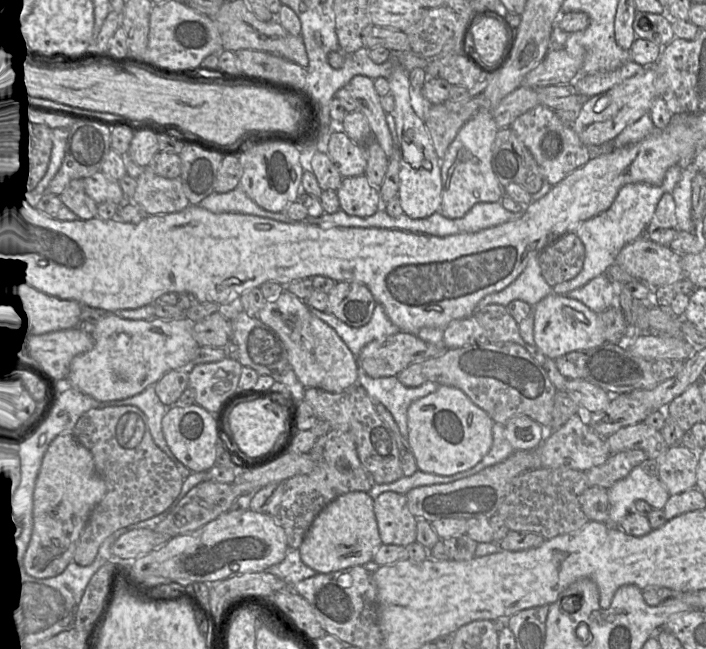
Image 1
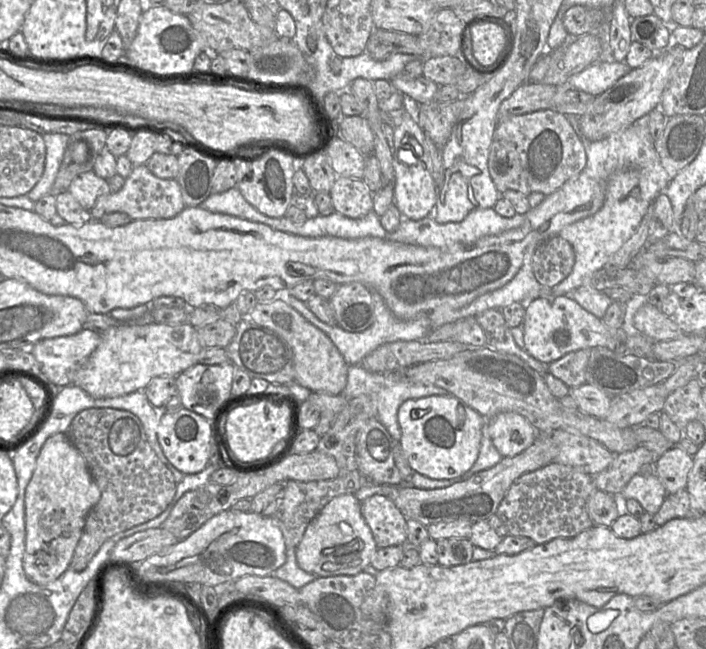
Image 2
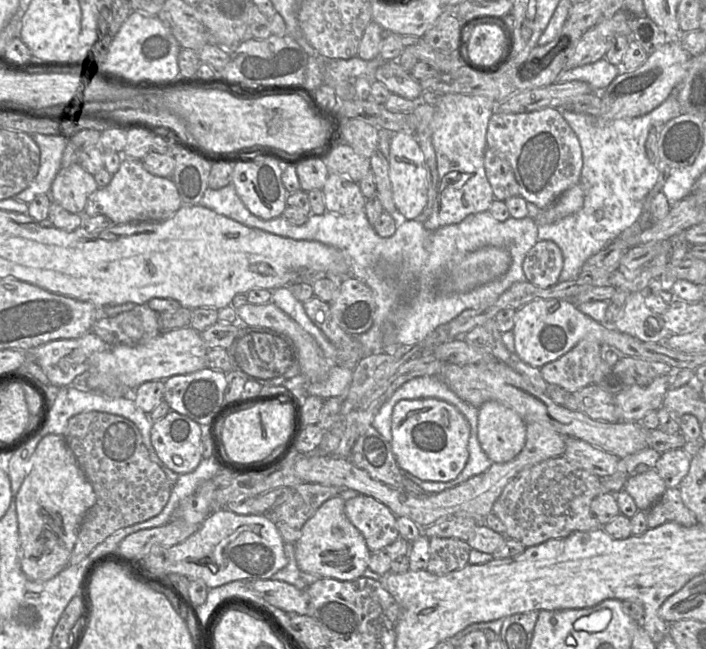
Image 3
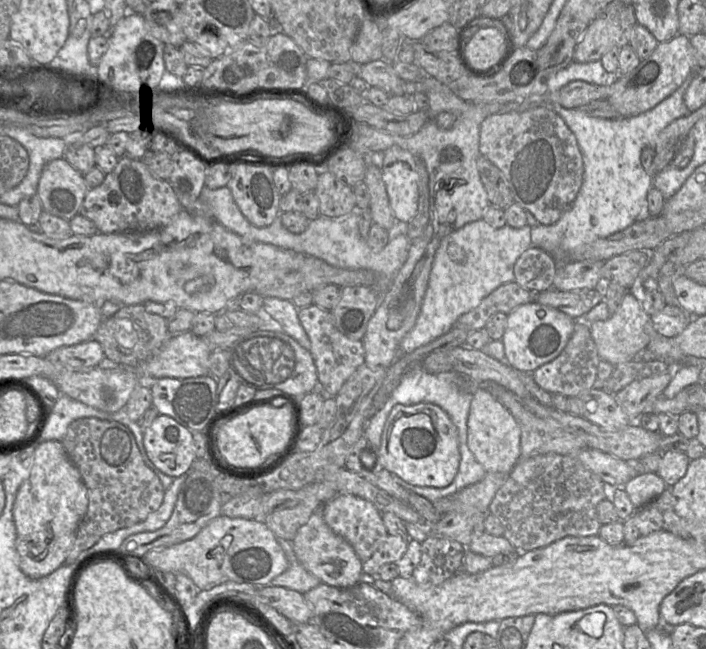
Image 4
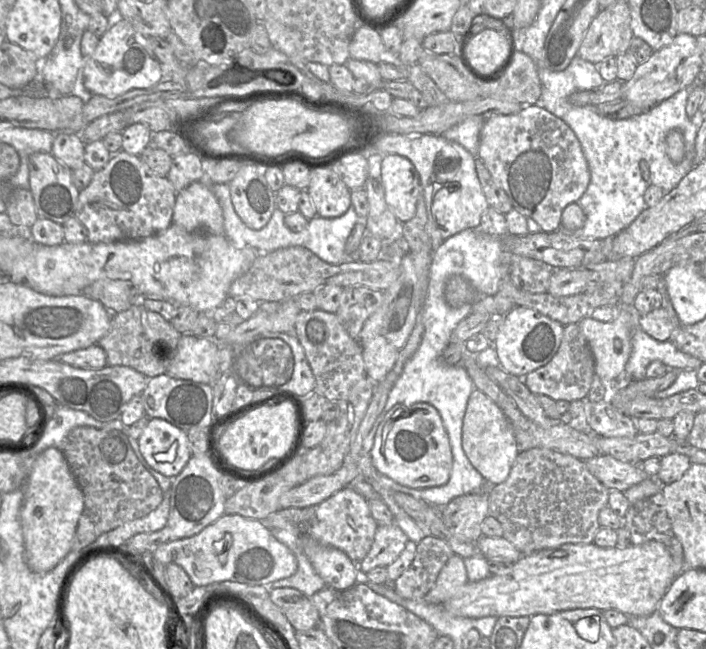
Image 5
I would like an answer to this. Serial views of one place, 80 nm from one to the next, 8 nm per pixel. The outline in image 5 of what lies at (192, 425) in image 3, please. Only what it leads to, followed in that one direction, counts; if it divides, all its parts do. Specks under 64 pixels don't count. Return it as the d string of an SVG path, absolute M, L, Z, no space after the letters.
M151 418L138 438L140 452L157 472L171 479L192 456L187 431L161 418Z

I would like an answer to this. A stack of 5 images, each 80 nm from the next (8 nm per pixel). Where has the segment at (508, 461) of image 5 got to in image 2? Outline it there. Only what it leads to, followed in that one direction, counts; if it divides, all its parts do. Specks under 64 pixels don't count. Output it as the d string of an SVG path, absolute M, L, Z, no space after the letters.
M516 412L498 413L489 419L489 435L502 457L513 457L530 447L539 430Z

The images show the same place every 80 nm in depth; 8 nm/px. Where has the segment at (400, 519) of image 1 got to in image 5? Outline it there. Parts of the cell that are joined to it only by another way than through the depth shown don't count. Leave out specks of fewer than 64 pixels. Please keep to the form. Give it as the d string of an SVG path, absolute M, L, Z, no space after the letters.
M343 488L314 506L312 518L304 533L322 545L343 551L358 565L370 551L377 527L378 523L371 515L368 500L352 488Z

